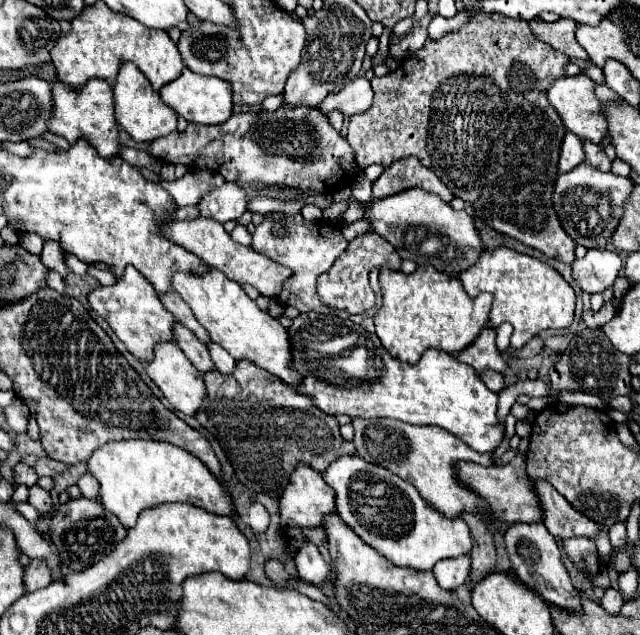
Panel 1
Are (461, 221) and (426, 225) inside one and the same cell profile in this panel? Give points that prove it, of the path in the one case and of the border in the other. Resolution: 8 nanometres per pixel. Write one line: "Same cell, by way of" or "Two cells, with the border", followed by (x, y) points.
Same cell, by way of (443, 219)

